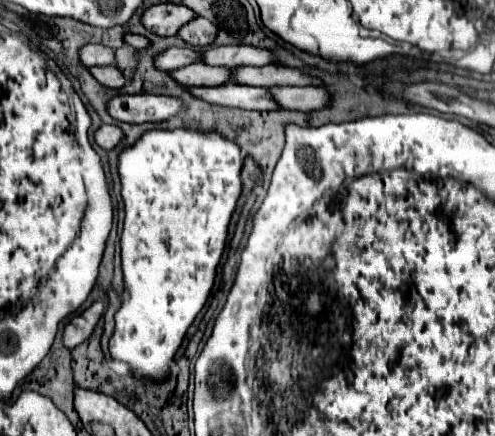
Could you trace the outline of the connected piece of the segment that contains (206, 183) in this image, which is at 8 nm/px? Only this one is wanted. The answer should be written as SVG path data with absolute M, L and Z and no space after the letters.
M179 127L179 129L151 129L145 131L131 147L125 147L119 153L119 163L117 163L117 171L119 171L119 179L121 179L121 197L125 203L125 225L123 225L123 233L121 233L121 267L123 267L123 281L125 281L125 291L127 291L127 299L121 301L121 307L115 313L115 327L109 339L109 355L115 361L123 361L129 365L129 371L135 379L139 381L153 381L153 383L165 383L171 377L169 371L169 363L173 361L177 349L183 343L183 337L187 333L187 329L195 323L197 315L201 313L201 309L205 307L211 289L215 285L215 275L217 275L217 265L223 257L225 251L225 243L227 243L227 231L229 231L229 223L231 217L237 209L237 201L241 197L241 169L243 169L243 161L245 155L241 151L241 147L223 137L217 131L197 131L197 129L187 129L187 127Z

